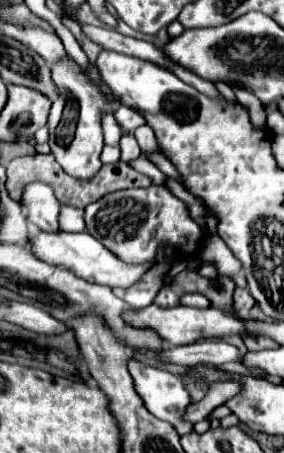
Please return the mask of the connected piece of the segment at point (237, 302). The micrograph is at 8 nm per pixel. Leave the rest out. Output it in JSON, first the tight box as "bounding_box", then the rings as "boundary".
{"bounding_box":[234,287,254,317],"boundary":[[[236,287],[234,289],[234,309],[244,317],[252,307],[254,307],[254,299],[252,299],[252,295],[248,293],[248,289],[240,289],[240,287]]]}

